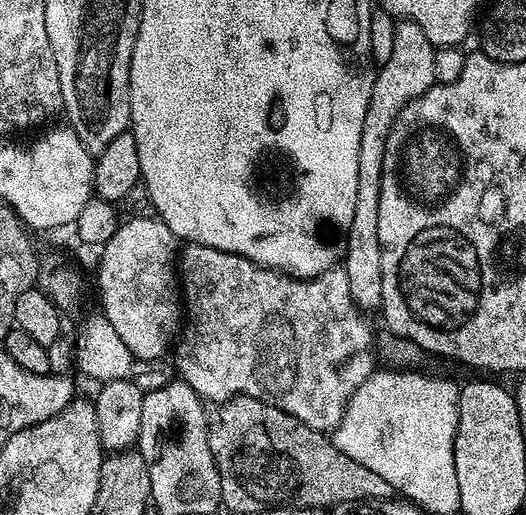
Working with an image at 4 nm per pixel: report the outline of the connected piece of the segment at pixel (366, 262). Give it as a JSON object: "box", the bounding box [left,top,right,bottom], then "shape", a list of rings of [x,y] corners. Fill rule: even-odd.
{"box":[341,20,436,312],"shape":[[[410,20],[396,21],[395,31],[393,32],[393,56],[389,56],[389,60],[385,60],[385,64],[378,67],[375,83],[373,84],[373,92],[369,96],[369,108],[365,112],[365,128],[361,128],[361,152],[357,152],[357,208],[353,208],[353,224],[345,231],[347,250],[345,246],[345,253],[341,258],[341,269],[349,276],[349,288],[351,289],[351,295],[355,301],[355,305],[364,312],[370,312],[370,310],[378,311],[383,305],[383,297],[381,296],[381,272],[383,271],[381,268],[381,252],[383,249],[381,248],[381,240],[377,236],[377,204],[381,200],[381,176],[383,175],[383,161],[385,160],[385,148],[387,147],[387,141],[389,140],[389,132],[393,128],[393,124],[397,120],[399,113],[401,113],[413,99],[421,97],[430,86],[436,85],[435,73],[433,72],[433,60],[435,59],[436,49],[436,46],[426,38],[425,32],[418,24]]]}

